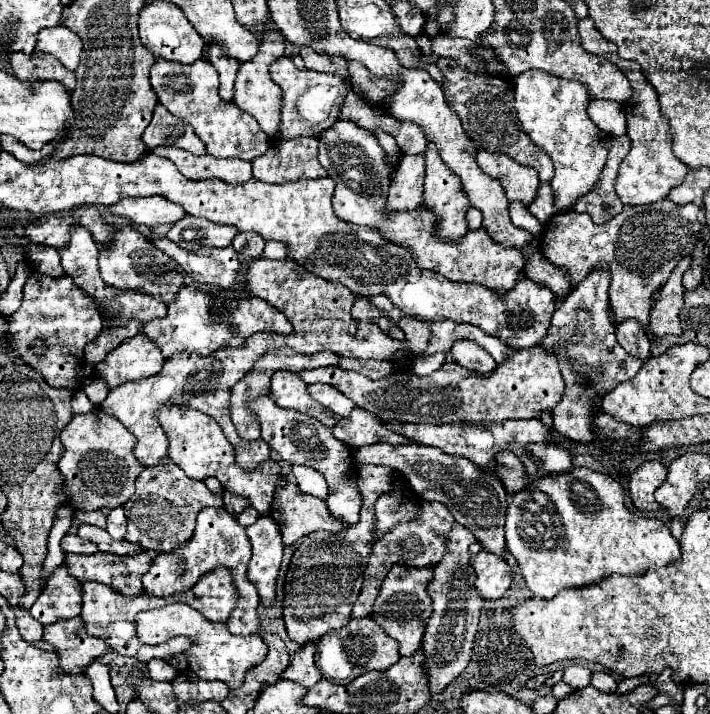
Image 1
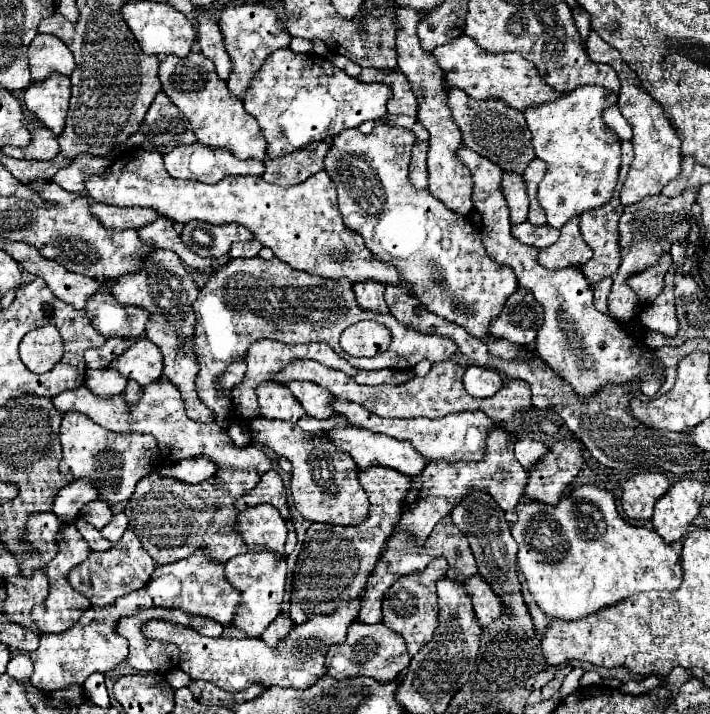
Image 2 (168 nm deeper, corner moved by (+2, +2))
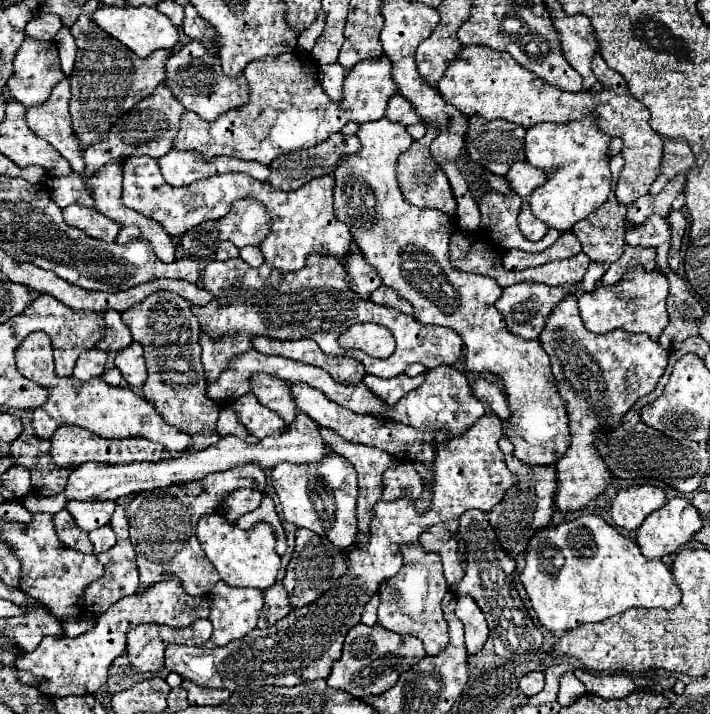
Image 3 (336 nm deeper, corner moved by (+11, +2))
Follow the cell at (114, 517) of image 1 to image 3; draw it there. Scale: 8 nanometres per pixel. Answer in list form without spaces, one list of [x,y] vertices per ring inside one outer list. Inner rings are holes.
[[[110,526],[96,528],[96,530],[92,530],[88,536],[90,536],[92,544],[94,544],[94,554],[102,554],[102,552],[110,550],[110,548],[116,544],[116,534],[112,532]]]

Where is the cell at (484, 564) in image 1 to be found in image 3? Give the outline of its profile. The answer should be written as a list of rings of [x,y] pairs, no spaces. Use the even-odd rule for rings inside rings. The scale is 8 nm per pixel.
[[[458,598],[456,618],[460,618],[460,622],[464,624],[464,632],[466,632],[464,646],[468,656],[478,654],[488,638],[488,626],[486,626],[486,618],[482,610],[476,606],[476,602],[468,598]]]

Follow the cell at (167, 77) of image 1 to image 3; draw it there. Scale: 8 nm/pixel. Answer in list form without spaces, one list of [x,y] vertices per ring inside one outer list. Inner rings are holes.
[[[190,42],[180,52],[172,54],[172,58],[168,58],[166,70],[168,70],[168,78],[164,84],[172,90],[172,94],[176,94],[180,104],[186,110],[196,112],[200,118],[204,118],[208,122],[212,122],[220,114],[224,114],[232,108],[244,106],[248,102],[250,94],[248,94],[248,82],[246,82],[244,74],[226,76],[222,72],[218,46],[214,52],[208,52],[202,42]]]

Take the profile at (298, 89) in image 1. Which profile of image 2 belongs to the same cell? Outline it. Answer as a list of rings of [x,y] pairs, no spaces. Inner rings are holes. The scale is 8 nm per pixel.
[[[289,48],[275,50],[261,66],[243,100],[267,140],[267,156],[277,158],[305,148],[309,142],[325,140],[345,128],[355,128],[365,120],[379,120],[387,108],[391,88],[385,84],[365,84],[335,68],[315,54],[295,54]]]

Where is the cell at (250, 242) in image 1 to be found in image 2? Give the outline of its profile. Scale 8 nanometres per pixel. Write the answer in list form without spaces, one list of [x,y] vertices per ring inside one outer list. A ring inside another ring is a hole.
[[[247,240],[247,242],[235,242],[229,250],[231,258],[251,258],[257,256],[261,250],[261,242],[257,240]]]

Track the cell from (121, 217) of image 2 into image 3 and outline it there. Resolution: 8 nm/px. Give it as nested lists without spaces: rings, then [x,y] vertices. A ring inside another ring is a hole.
[[[80,204],[66,206],[62,210],[62,216],[68,226],[74,226],[74,228],[86,232],[90,238],[104,240],[104,242],[112,242],[120,230],[120,226],[116,226],[116,222],[112,222],[112,220],[104,218],[102,214],[96,214],[96,210],[80,206]]]

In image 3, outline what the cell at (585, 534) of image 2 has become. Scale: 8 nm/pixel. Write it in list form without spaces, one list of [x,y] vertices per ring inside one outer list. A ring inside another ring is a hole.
[[[582,514],[582,516],[578,516],[576,520],[568,520],[568,522],[560,524],[558,528],[556,528],[556,526],[548,526],[548,528],[540,530],[540,534],[536,534],[536,538],[532,538],[532,542],[528,542],[526,568],[524,568],[522,574],[520,574],[520,582],[522,582],[522,586],[524,586],[526,592],[528,592],[528,598],[530,598],[532,606],[534,606],[534,610],[536,610],[536,614],[538,614],[540,624],[542,624],[546,630],[550,630],[552,634],[568,632],[568,630],[572,630],[572,628],[576,628],[576,626],[580,626],[580,624],[588,624],[588,622],[602,622],[602,620],[606,620],[606,618],[610,618],[610,616],[616,616],[616,614],[626,612],[628,608],[674,608],[674,606],[680,604],[680,598],[682,598],[680,588],[674,584],[672,572],[662,564],[662,560],[648,560],[648,558],[644,558],[642,552],[640,552],[640,548],[636,546],[636,542],[632,542],[632,540],[626,538],[626,536],[620,536],[610,524],[606,524],[606,522],[604,522],[600,516],[596,516],[596,514]]]

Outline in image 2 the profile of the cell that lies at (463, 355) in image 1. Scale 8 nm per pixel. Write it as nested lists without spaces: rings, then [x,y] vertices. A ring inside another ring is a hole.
[[[469,366],[463,376],[465,390],[475,398],[487,398],[495,394],[503,384],[503,378],[495,370],[487,370],[481,366]]]

